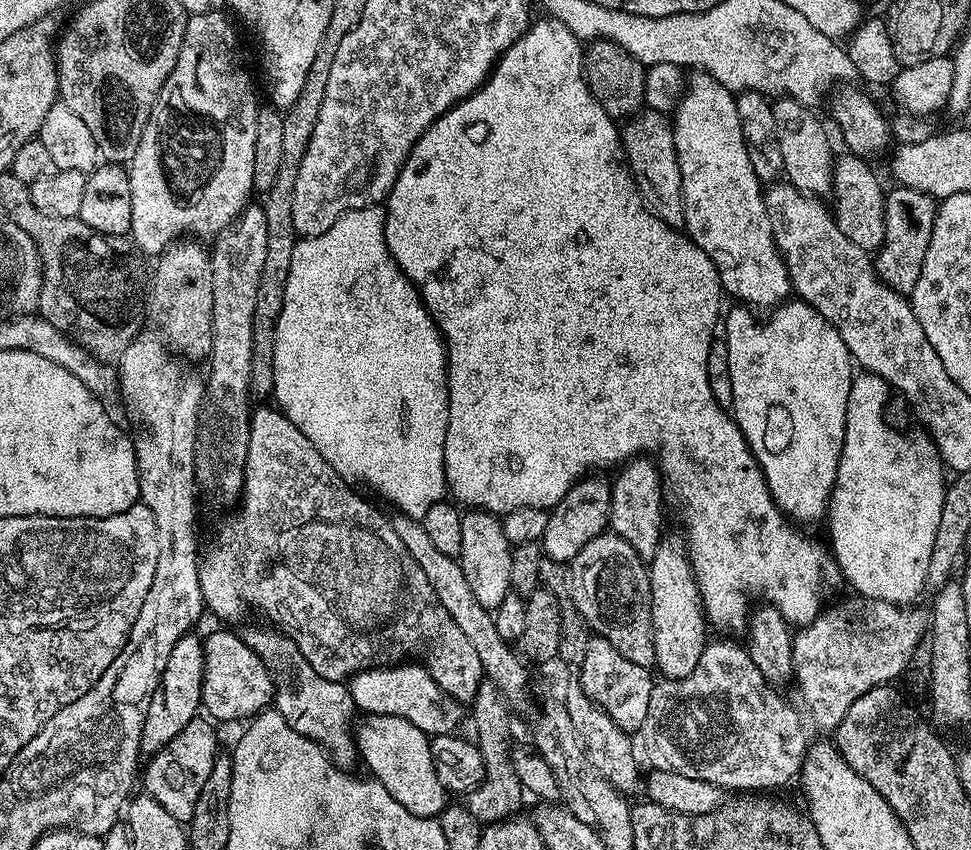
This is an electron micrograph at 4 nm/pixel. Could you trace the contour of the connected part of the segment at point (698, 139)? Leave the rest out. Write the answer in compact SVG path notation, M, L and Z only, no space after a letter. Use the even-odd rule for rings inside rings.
M703 70L697 71L694 76L696 77L694 77L693 80L691 77L691 79L687 81L686 91L683 98L680 99L680 105L674 110L674 123L672 124L674 146L676 147L676 153L678 154L678 166L682 170L682 194L684 195L685 202L684 228L686 229L686 234L714 262L714 266L720 275L721 289L723 289L727 295L729 292L729 294L736 299L733 301L739 302L744 306L751 306L753 309L775 309L777 306L785 303L785 301L789 299L790 293L792 292L792 280L788 277L788 268L784 264L784 257L780 255L780 251L776 245L776 239L772 233L772 223L770 222L770 218L752 218L752 216L750 216L750 214L756 214L756 212L746 212L746 202L744 202L746 196L744 196L744 188L742 188L742 194L740 194L740 192L730 192L730 146L732 146L730 142L734 140L734 126L736 126L734 120L740 120L739 118L734 118L734 112L738 112L736 102L730 102L730 97L734 94L726 86L719 84L719 82L710 82L710 76Z

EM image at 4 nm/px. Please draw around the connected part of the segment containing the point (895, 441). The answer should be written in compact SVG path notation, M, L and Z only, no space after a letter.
M864 370L853 379L850 386L850 402L846 402L846 434L844 435L844 453L840 455L838 462L838 474L832 491L832 501L828 504L826 525L832 534L830 550L836 557L840 571L846 579L846 584L853 588L857 597L866 600L885 600L891 604L912 606L917 603L920 591L928 584L928 571L930 570L931 555L934 554L934 538L938 538L938 521L942 518L942 506L944 505L944 493L946 491L946 479L944 480L945 465L942 463L940 454L936 450L932 437L927 434L921 436L903 436L896 428L888 425L884 417L884 411L888 408L888 392L890 386L880 376Z

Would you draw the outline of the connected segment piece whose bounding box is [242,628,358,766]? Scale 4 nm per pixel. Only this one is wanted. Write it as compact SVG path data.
M248 628L243 629L242 635L246 646L250 646L250 650L262 658L272 679L275 699L284 703L279 709L282 718L286 718L303 736L319 744L331 756L333 764L343 765L347 756L357 755L352 715L357 715L358 709L352 700L349 685L322 678L322 674L318 674L318 670L314 670L314 666L310 666L302 654L299 643L291 635L280 632L272 628Z

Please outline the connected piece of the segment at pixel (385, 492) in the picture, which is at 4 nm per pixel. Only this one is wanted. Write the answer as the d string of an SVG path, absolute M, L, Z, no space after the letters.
M369 206L366 208L354 208L326 234L306 236L297 239L292 257L290 258L290 274L286 278L286 294L282 302L282 314L276 323L276 337L274 338L274 374L272 375L272 391L275 403L284 417L334 466L334 470L345 478L353 481L365 480L374 491L380 492L384 500L393 504L397 513L405 516L422 518L430 506L434 506L439 500L445 499L446 481L444 478L444 451L446 450L446 430L450 422L450 410L448 409L448 349L446 341L436 321L428 313L424 300L420 297L420 290L413 284L397 266L396 259L390 254L386 234L384 233L384 208Z

